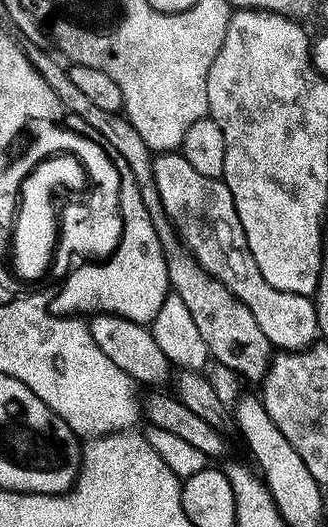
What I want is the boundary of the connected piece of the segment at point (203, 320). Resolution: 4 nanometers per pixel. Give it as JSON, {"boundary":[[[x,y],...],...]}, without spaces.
{"boundary":[[[27,43],[24,48],[28,62],[32,62],[32,66],[38,71],[40,78],[44,78],[44,82],[48,82],[48,86],[52,86],[56,98],[60,98],[63,109],[69,115],[84,118],[84,122],[88,122],[88,126],[92,126],[92,130],[98,132],[98,140],[114,156],[124,158],[124,162],[128,162],[128,166],[132,170],[132,178],[138,184],[140,198],[144,198],[144,206],[148,210],[152,226],[162,243],[162,252],[166,255],[166,269],[173,295],[180,297],[187,304],[188,311],[192,313],[192,319],[196,321],[196,327],[200,329],[200,338],[204,338],[211,357],[215,361],[218,359],[228,371],[235,372],[236,375],[243,376],[246,380],[261,382],[270,365],[272,355],[270,339],[266,337],[264,330],[260,330],[256,318],[252,318],[252,310],[248,310],[248,306],[244,306],[244,302],[240,302],[240,298],[236,298],[236,294],[232,294],[232,290],[228,290],[228,286],[224,286],[224,282],[220,282],[215,276],[205,272],[198,265],[197,260],[184,250],[180,237],[174,230],[174,225],[166,217],[166,211],[162,209],[160,194],[154,185],[154,156],[151,148],[146,145],[144,138],[140,138],[140,134],[136,134],[136,126],[132,126],[132,122],[126,119],[125,115],[103,110],[101,106],[96,106],[96,102],[92,102],[77,89],[72,83],[69,71],[64,67],[63,61],[53,51],[50,53],[45,52],[46,50],[45,47],[31,43]]]}

